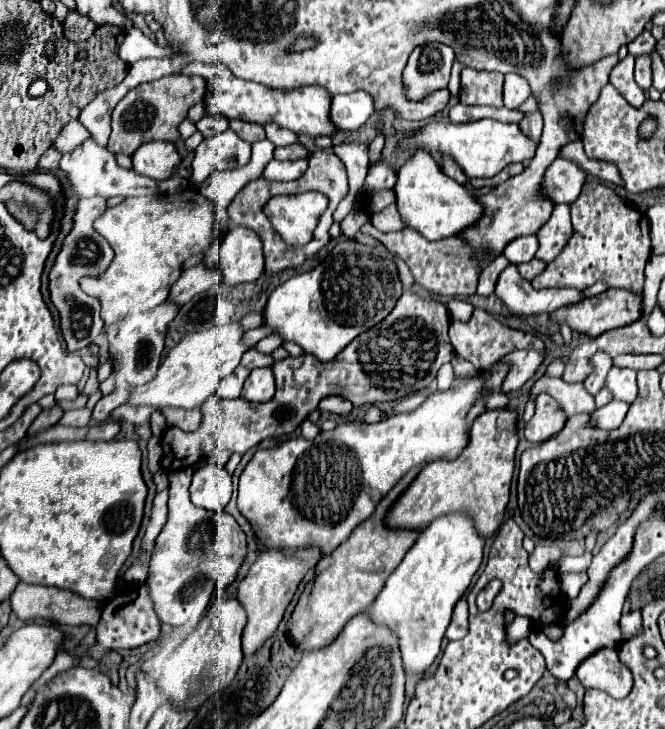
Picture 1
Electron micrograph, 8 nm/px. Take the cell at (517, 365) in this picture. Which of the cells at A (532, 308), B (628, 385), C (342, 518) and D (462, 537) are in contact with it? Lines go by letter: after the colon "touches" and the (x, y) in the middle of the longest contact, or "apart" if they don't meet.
A: apart
B: apart
C: touches (505, 377)
D: apart

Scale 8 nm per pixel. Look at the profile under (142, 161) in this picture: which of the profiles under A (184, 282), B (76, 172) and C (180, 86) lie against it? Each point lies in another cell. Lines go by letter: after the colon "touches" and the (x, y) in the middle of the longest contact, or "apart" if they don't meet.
A: apart
B: touches (145, 175)
C: touches (151, 141)

